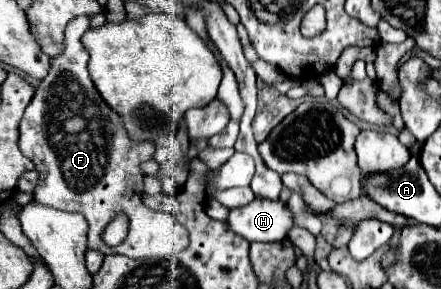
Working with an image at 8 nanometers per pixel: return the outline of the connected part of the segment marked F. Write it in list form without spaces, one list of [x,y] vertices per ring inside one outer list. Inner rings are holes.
[[[77,16],[73,18],[67,28],[65,28],[65,42],[63,42],[63,52],[55,58],[51,58],[51,70],[45,80],[41,80],[31,104],[27,106],[23,120],[19,124],[19,148],[21,152],[31,158],[37,166],[39,184],[33,192],[33,200],[41,204],[49,204],[57,210],[69,210],[69,212],[81,212],[87,218],[89,224],[89,242],[87,248],[97,250],[101,254],[123,254],[127,258],[169,258],[175,256],[177,252],[185,250],[189,244],[185,228],[173,220],[171,214],[167,212],[155,212],[143,204],[143,170],[141,164],[153,158],[155,144],[153,142],[135,142],[129,132],[123,126],[123,118],[101,98],[97,92],[93,80],[89,78],[87,62],[89,54],[85,52],[81,44],[83,32],[89,28],[91,16]],[[115,212],[125,212],[131,220],[131,228],[127,238],[115,246],[109,248],[101,242],[101,232],[111,220]]]

